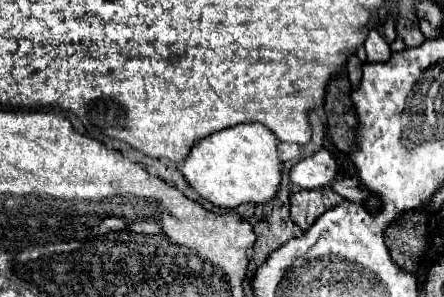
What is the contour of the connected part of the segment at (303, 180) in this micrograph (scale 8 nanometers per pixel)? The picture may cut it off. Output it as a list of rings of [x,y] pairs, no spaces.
[[[320,150],[314,156],[294,164],[290,170],[292,182],[304,190],[330,188],[336,182],[336,176],[338,176],[338,166],[330,150]]]

